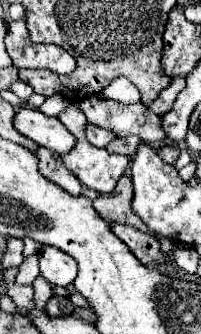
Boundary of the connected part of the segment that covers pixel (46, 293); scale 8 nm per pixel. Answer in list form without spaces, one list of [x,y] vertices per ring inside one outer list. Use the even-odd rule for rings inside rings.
[[[36,277],[36,281],[32,283],[32,287],[34,287],[34,303],[36,303],[36,307],[40,309],[40,307],[44,307],[46,305],[46,301],[52,297],[52,287],[50,287],[50,283],[48,281],[44,281],[44,277]]]

